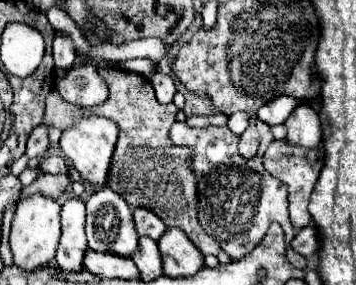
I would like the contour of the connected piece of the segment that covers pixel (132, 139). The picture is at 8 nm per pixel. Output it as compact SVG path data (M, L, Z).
M97 68L99 76L109 86L109 98L105 104L91 108L81 108L66 102L53 89L45 101L43 126L53 126L65 130L71 122L83 116L105 116L119 126L119 142L111 158L111 182L107 184L113 192L121 194L129 208L147 208L155 212L167 226L177 226L185 230L189 240L199 246L203 254L219 254L221 246L203 232L197 220L197 178L191 170L191 148L175 146L169 138L169 128L175 122L177 106L159 104L149 80L139 74L117 70L117 68Z

